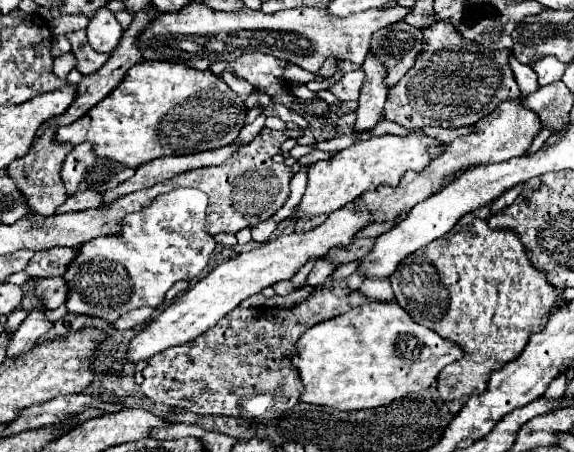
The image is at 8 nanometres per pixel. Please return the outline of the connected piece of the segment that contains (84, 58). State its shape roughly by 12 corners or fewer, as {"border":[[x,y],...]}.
{"border":[[82,30],[66,34],[78,72],[100,70],[110,54],[96,52]]}

